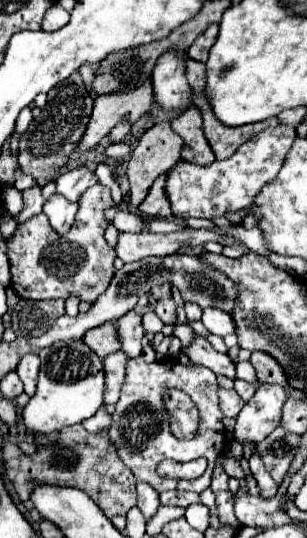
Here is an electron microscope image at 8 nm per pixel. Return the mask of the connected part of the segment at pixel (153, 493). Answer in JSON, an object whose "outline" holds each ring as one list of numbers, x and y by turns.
{"outline":[[142,481,136,483,136,489,138,489,138,509,142,511,146,521,150,521,156,515,158,507,160,507,158,491,152,489,148,483,142,483]]}

